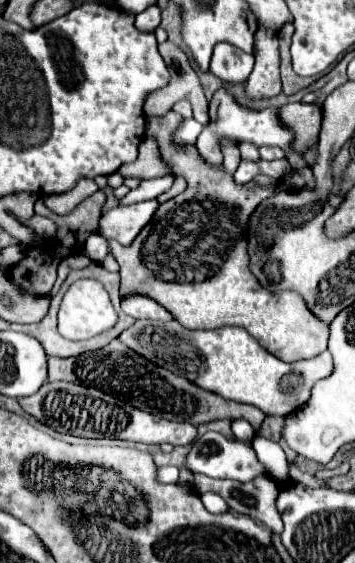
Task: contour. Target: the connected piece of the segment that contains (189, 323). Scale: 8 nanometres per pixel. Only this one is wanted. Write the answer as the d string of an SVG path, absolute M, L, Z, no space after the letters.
M167 112L167 116L147 118L145 124L145 136L153 138L159 146L161 160L167 164L169 172L175 176L187 176L187 190L173 200L161 204L161 210L155 212L151 222L143 228L143 232L133 240L131 246L121 246L119 242L109 242L111 254L119 262L121 270L121 298L127 298L129 294L147 296L159 306L163 306L183 328L187 330L215 330L221 326L239 326L245 328L255 340L271 352L275 358L283 362L297 362L303 358L313 358L327 350L327 338L329 328L319 322L309 308L305 306L303 298L297 292L281 292L279 296L263 290L257 282L257 278L247 268L247 238L245 238L245 226L251 216L251 212L257 208L261 200L271 196L271 190L263 190L249 184L235 184L233 176L225 174L221 168L205 164L195 146L187 146L181 152L175 152L171 146L171 132L179 126L183 118L175 112Z

